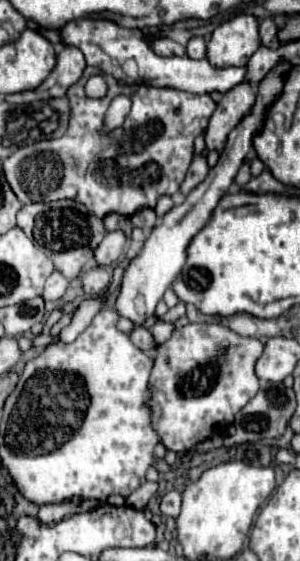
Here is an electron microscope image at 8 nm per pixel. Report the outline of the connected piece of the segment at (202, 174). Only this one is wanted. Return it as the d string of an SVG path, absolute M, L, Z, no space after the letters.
M196 156L196 158L192 160L192 164L190 164L190 170L188 170L188 174L186 174L186 180L182 182L180 192L182 192L182 194L190 194L190 192L208 176L208 170L210 170L210 166L208 166L208 162L206 162L206 156Z

